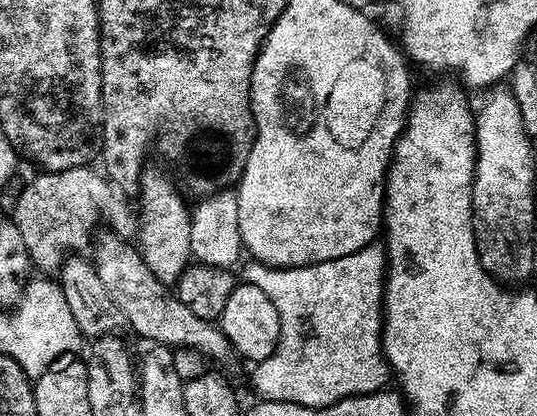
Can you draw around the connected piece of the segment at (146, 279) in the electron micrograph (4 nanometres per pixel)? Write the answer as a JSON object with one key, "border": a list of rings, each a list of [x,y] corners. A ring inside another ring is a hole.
{"border":[[[103,229],[93,239],[93,262],[105,293],[113,297],[113,305],[121,309],[124,320],[143,339],[151,339],[152,344],[163,344],[172,349],[177,347],[195,348],[206,355],[208,360],[227,359],[233,355],[233,348],[219,325],[210,319],[197,317],[193,309],[185,309],[179,296],[169,290],[168,284],[159,280],[145,265],[138,246],[124,236],[110,229]]]}

